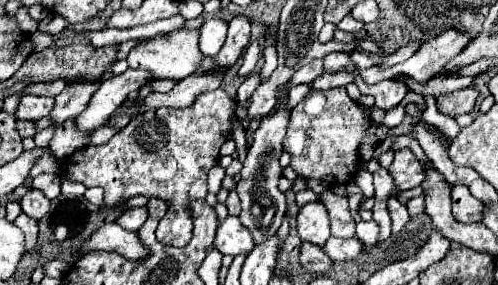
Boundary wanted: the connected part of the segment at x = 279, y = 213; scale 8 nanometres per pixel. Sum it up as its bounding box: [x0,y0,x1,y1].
[235,85,291,243]

